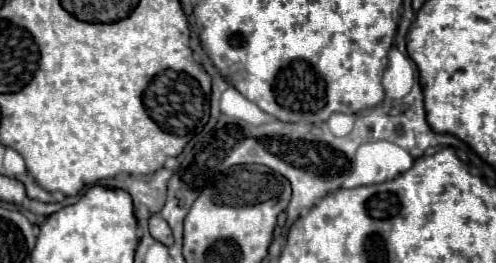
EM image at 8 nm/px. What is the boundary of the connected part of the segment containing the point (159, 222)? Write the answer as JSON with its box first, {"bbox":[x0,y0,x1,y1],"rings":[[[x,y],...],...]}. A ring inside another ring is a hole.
{"bbox":[150,215,174,247],"rings":[[[152,215],[152,217],[150,217],[150,235],[152,235],[156,241],[168,245],[168,247],[174,243],[172,231],[170,231],[168,223],[166,223],[160,215]]]}

